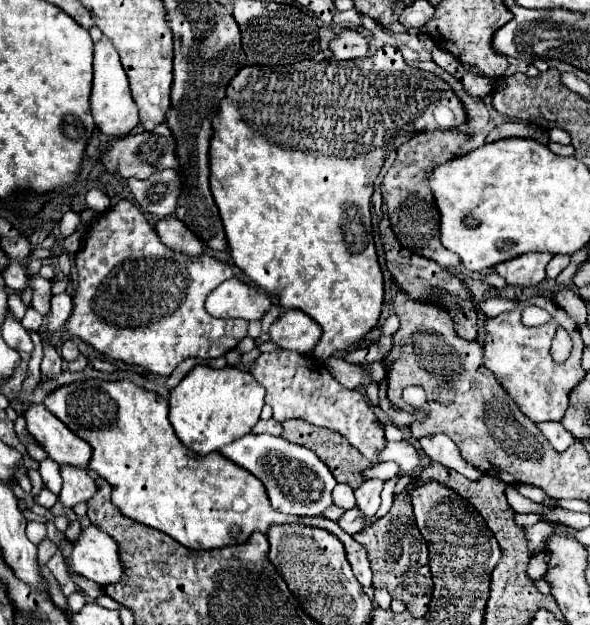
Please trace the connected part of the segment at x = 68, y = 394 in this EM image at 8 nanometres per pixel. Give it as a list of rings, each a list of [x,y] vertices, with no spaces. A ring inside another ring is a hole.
[[[85,380],[85,382],[75,382],[69,386],[57,388],[53,394],[45,398],[45,406],[63,424],[67,424],[69,430],[73,430],[79,438],[91,444],[93,456],[91,456],[89,468],[95,470],[101,478],[105,478],[111,484],[113,504],[131,520],[169,534],[189,550],[213,550],[213,548],[223,548],[231,544],[243,544],[253,532],[267,534],[267,530],[275,524],[301,522],[305,526],[323,528],[343,542],[347,560],[353,566],[353,574],[361,582],[361,586],[371,586],[371,566],[367,560],[367,552],[345,530],[341,530],[337,522],[329,518],[313,518],[313,516],[303,516],[303,518],[285,516],[271,506],[265,486],[251,472],[245,472],[245,468],[237,468],[237,464],[225,460],[221,454],[209,454],[205,458],[195,456],[177,438],[167,418],[169,404],[159,394],[149,392],[129,380],[119,380],[119,382]],[[237,500],[243,502],[239,508],[237,508]]]

